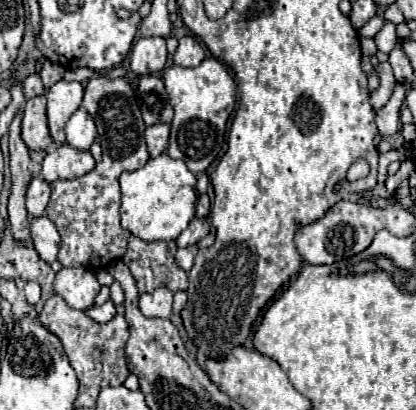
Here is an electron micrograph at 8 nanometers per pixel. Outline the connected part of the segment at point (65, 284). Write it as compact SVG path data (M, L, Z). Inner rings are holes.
M62 268L54 280L54 292L60 294L70 308L86 312L88 308L96 306L100 284L94 272L88 268Z

